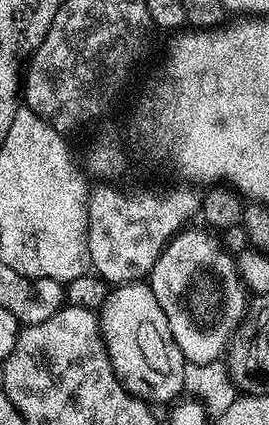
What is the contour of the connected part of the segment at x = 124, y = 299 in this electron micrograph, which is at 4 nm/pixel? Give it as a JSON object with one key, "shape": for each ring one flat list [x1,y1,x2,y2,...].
{"shape":[[146,281,116,285,101,311,101,325,115,374,134,398,148,404,171,404,182,395,179,393,184,393,183,353,177,348,169,320,165,320,165,312,161,312,161,304,157,304,157,296,153,296]]}

